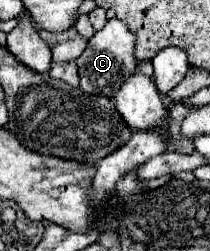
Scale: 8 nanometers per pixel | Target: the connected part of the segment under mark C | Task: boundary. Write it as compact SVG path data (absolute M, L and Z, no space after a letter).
M116 18L108 20L102 30L98 30L86 50L78 56L78 76L80 76L80 88L86 94L98 94L112 98L122 82L136 70L136 58L134 58L134 34Z

